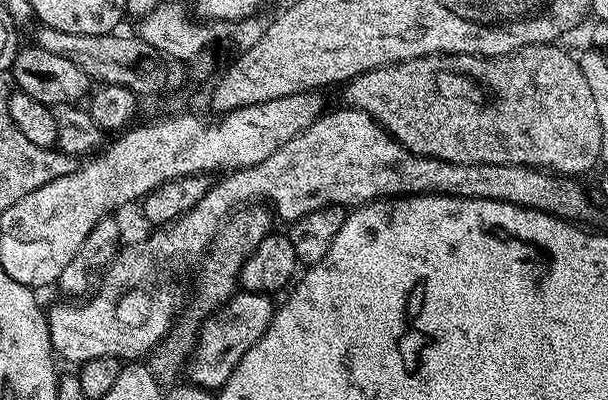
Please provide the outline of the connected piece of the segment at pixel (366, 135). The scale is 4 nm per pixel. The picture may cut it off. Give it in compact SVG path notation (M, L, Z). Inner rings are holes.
M343 105L340 106L340 108L340 111L329 112L330 110L328 110L326 113L320 114L319 118L313 121L313 125L309 125L301 133L297 133L297 137L285 141L285 145L281 145L281 149L277 149L277 153L273 153L273 157L265 157L265 161L261 161L252 167L240 167L232 170L230 173L224 174L222 178L220 178L223 179L220 183L218 183L218 181L212 182L211 188L205 193L205 197L201 197L201 201L197 201L197 205L193 205L193 209L189 209L185 214L174 219L171 223L152 230L155 232L153 232L148 239L143 239L140 243L133 244L132 247L124 246L119 254L116 255L110 267L107 268L107 273L103 276L103 284L101 284L99 290L86 301L63 301L67 303L59 303L56 307L51 308L48 306L45 314L47 316L47 324L49 325L51 350L55 352L56 356L58 356L60 360L68 359L69 362L75 363L74 365L82 365L85 361L93 361L93 357L113 357L120 361L139 361L150 355L151 350L166 337L177 316L180 314L181 304L184 302L184 299L183 287L179 284L179 275L185 274L191 266L194 268L196 264L202 260L203 256L207 254L212 241L215 239L216 233L219 232L219 228L223 226L228 216L238 211L239 208L254 204L256 201L262 201L264 204L270 205L273 208L274 214L278 216L278 218L280 215L281 218L287 219L286 221L300 219L322 207L354 209L365 203L373 203L381 199L402 197L405 195L456 195L457 197L473 197L474 199L492 199L493 201L512 203L518 207L534 207L537 211L548 211L550 215L558 215L560 217L587 215L591 211L590 205L587 204L587 195L583 192L582 185L579 184L582 182L580 182L578 178L560 177L552 172L537 167L522 167L521 165L513 165L512 163L509 165L481 165L480 163L477 165L469 165L468 163L450 163L444 159L414 155L412 151L405 149L398 143L389 132L383 130L383 126L371 115L364 111L360 111L358 107Z

